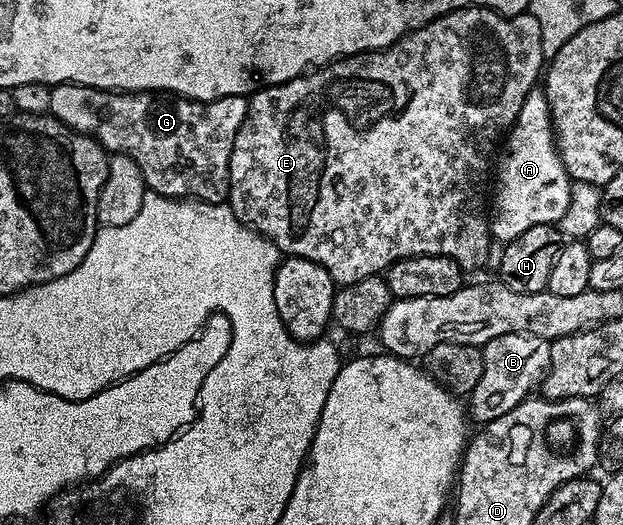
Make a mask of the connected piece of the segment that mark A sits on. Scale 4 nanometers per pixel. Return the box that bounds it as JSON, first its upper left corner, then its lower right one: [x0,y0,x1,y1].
[490,89,574,245]

